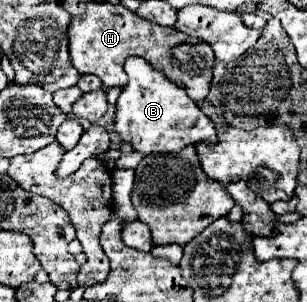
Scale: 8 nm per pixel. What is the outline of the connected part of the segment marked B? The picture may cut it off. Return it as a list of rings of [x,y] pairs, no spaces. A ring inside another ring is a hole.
[[[129,57],[125,61],[125,73],[129,81],[115,103],[113,121],[113,127],[121,135],[123,143],[129,143],[143,155],[165,155],[179,153],[187,145],[201,141],[209,141],[209,145],[217,141],[213,121],[195,105],[193,99],[189,99],[181,87],[165,79],[163,73],[157,73],[157,69],[153,69],[141,57]]]

